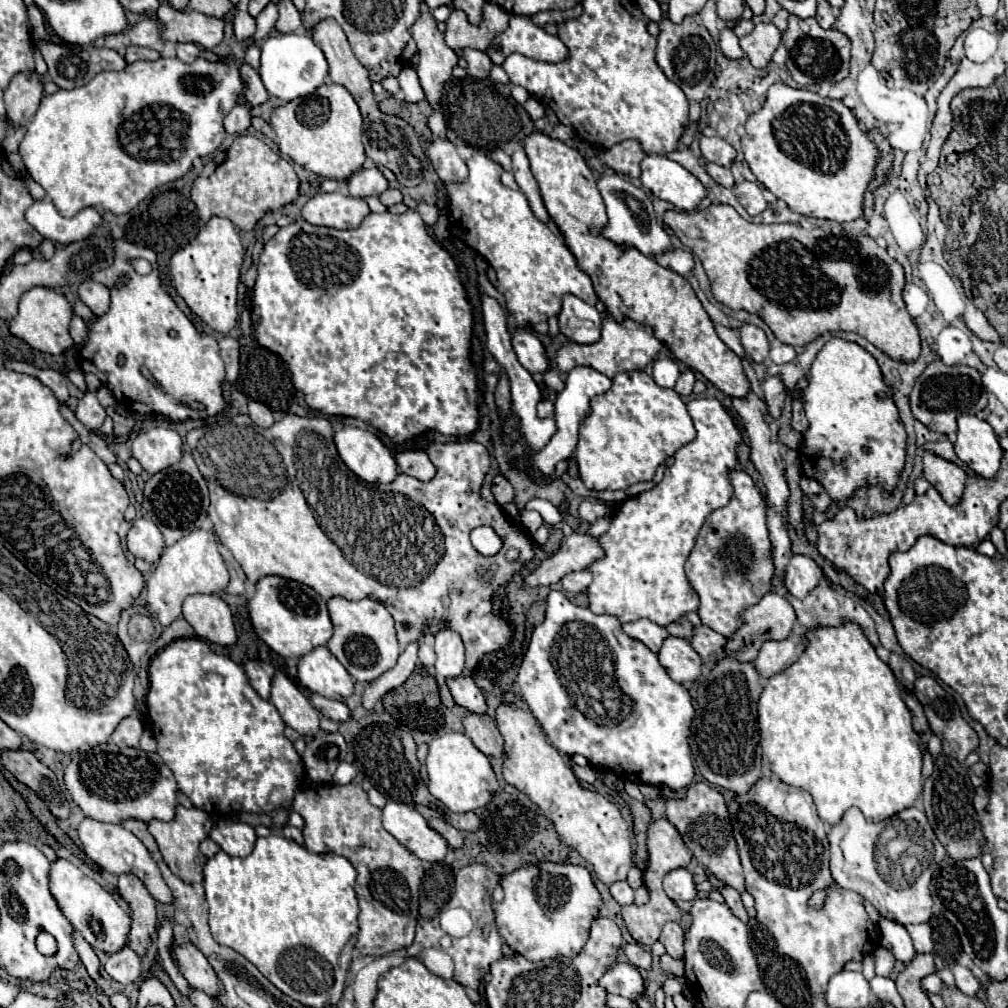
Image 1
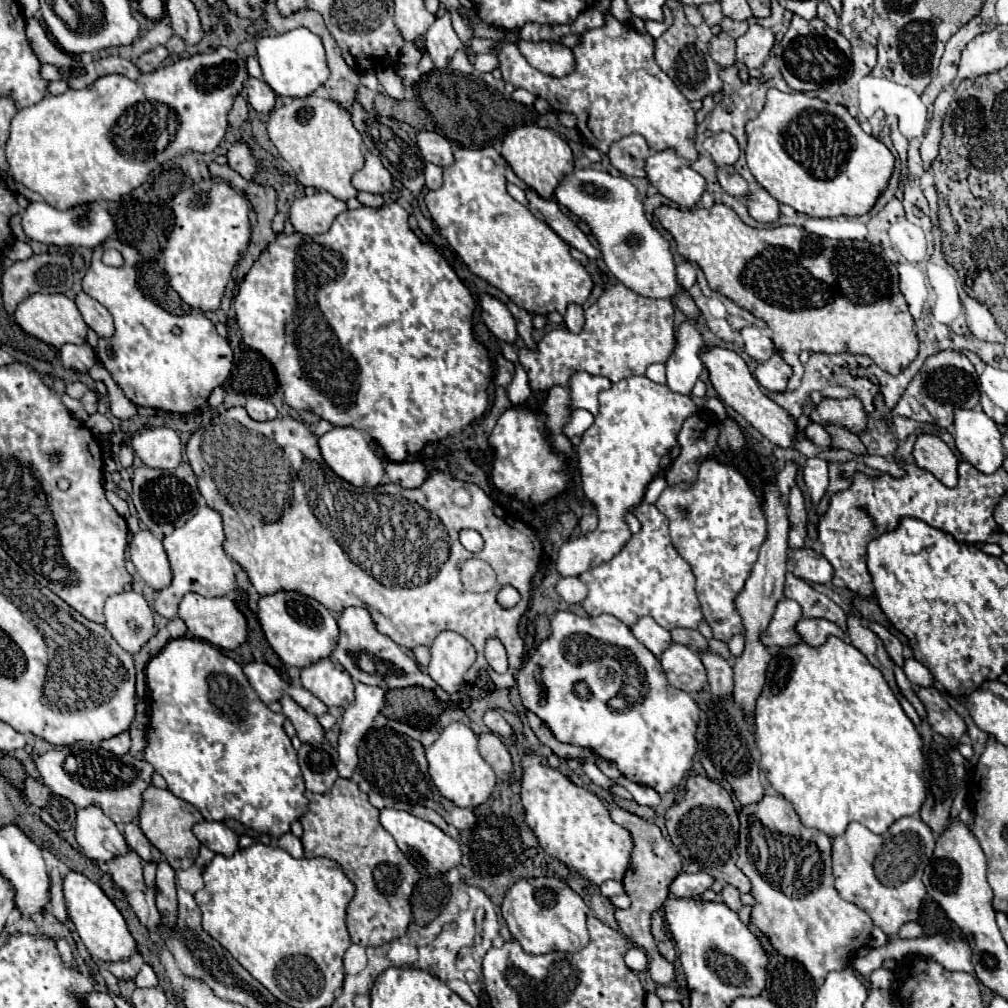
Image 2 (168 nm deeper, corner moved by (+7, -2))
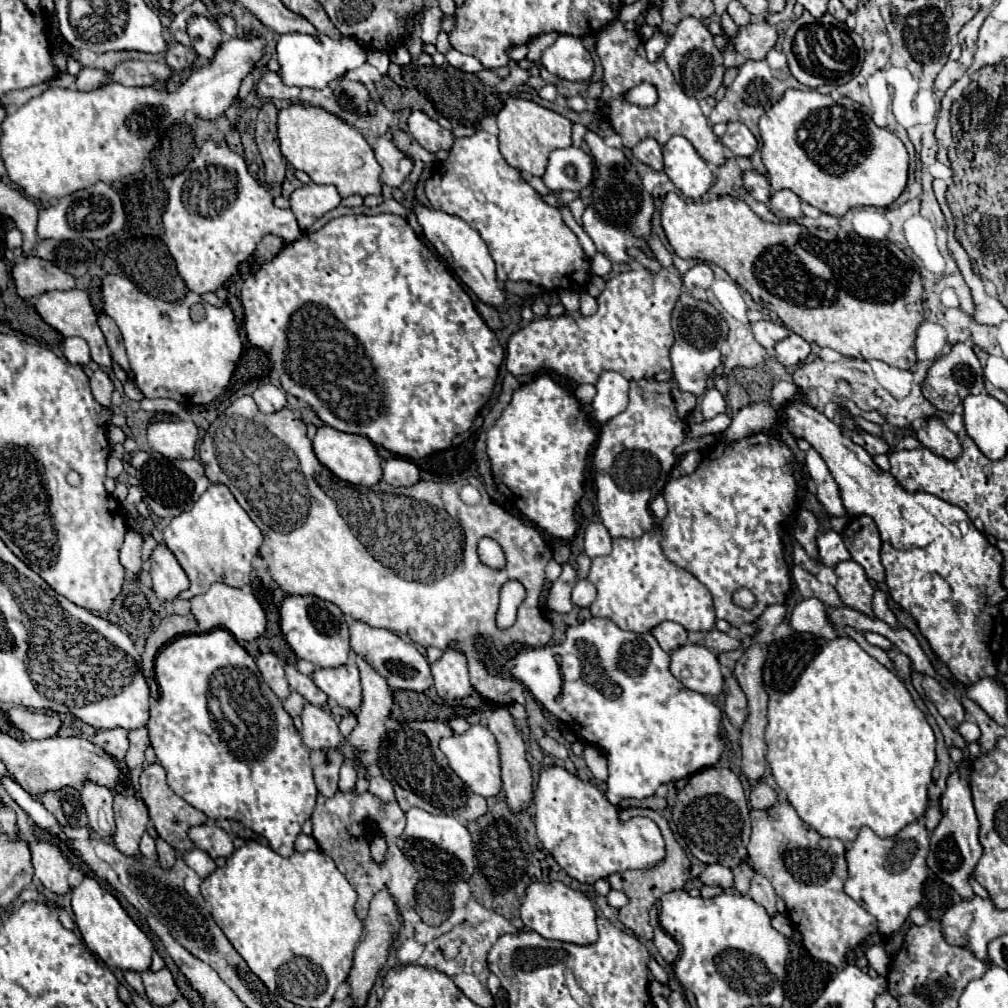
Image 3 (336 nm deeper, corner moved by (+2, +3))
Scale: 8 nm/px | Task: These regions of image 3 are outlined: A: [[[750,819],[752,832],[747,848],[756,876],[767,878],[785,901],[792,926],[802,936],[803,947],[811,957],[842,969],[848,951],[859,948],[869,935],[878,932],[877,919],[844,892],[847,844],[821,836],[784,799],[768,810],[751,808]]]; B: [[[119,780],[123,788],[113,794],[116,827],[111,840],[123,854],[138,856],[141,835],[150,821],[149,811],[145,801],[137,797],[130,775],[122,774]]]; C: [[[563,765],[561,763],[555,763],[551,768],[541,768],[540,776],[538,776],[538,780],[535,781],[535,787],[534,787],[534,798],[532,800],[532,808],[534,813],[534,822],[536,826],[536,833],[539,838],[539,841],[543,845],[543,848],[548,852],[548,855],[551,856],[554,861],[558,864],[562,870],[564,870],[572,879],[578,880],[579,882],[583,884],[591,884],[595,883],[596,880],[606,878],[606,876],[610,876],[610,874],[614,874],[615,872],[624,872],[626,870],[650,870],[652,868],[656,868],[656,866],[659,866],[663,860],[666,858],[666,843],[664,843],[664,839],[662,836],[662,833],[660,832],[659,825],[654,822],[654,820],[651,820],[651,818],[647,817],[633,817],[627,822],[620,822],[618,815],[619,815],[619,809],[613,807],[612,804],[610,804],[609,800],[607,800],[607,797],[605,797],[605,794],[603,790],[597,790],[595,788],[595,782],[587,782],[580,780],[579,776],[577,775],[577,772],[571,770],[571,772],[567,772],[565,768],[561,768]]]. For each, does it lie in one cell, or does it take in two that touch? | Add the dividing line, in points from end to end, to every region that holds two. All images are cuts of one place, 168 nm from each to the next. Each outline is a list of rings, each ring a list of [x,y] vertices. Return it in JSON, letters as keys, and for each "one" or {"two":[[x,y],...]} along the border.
{"A":"one","B":"one","C":"one"}

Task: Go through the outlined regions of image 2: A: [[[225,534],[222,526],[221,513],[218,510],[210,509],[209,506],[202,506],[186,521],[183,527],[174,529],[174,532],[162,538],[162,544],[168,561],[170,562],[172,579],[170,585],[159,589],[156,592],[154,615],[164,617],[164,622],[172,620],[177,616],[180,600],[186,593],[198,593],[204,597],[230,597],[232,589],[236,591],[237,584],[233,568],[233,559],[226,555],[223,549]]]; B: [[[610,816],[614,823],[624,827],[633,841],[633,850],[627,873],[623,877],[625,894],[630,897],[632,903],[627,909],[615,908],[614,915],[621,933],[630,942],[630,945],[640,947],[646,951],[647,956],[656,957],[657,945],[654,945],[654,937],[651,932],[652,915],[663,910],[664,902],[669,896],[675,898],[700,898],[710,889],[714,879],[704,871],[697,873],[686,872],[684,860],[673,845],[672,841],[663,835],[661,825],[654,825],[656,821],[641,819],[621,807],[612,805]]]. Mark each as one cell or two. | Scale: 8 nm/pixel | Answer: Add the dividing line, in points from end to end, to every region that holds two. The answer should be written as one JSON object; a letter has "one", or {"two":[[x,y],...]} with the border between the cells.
{"A":"one","B":{"two":[[684,869],[667,886],[670,894]]}}

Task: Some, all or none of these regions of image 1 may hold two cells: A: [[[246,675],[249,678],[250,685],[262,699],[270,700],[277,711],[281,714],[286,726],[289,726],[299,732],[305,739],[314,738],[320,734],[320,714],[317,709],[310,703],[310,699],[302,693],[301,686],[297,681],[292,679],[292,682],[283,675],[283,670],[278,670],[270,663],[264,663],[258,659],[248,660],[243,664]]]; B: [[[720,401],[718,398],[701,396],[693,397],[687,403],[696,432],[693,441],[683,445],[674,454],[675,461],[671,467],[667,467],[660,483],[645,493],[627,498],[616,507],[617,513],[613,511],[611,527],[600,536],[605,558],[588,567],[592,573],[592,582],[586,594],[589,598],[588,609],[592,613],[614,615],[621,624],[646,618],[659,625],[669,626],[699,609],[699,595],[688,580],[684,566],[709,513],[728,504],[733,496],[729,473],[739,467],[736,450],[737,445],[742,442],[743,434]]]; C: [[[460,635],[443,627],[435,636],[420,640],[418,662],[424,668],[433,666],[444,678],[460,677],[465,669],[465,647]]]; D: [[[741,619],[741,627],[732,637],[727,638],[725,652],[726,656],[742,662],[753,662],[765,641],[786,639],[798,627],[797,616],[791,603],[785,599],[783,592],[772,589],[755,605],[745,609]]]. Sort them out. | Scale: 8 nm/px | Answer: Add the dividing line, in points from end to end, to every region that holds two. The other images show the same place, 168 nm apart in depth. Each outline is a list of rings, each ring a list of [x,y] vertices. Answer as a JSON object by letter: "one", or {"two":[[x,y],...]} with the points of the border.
{"A":{"two":[[277,669],[271,681],[270,699]]},"B":"one","C":{"two":[[434,636],[434,650],[434,664]]},"D":"one"}

